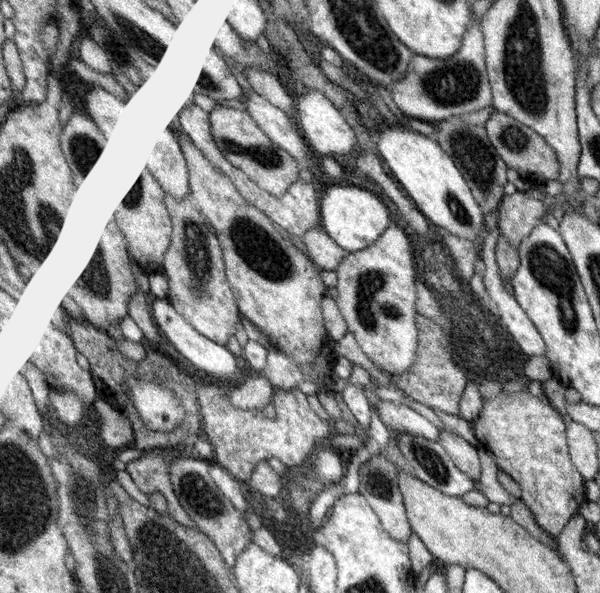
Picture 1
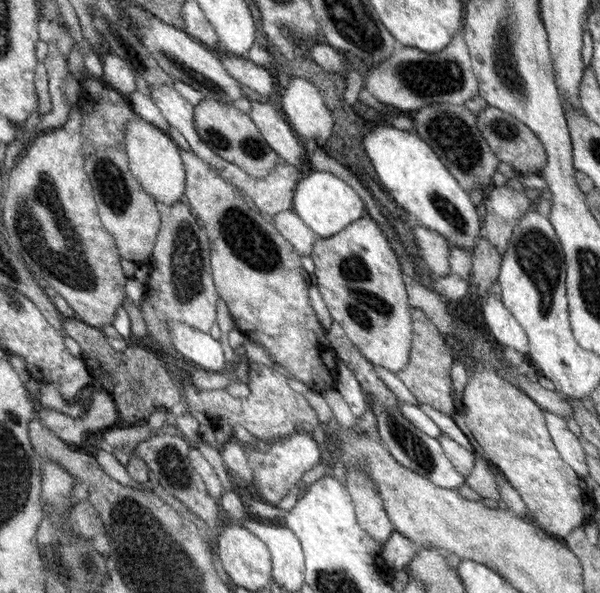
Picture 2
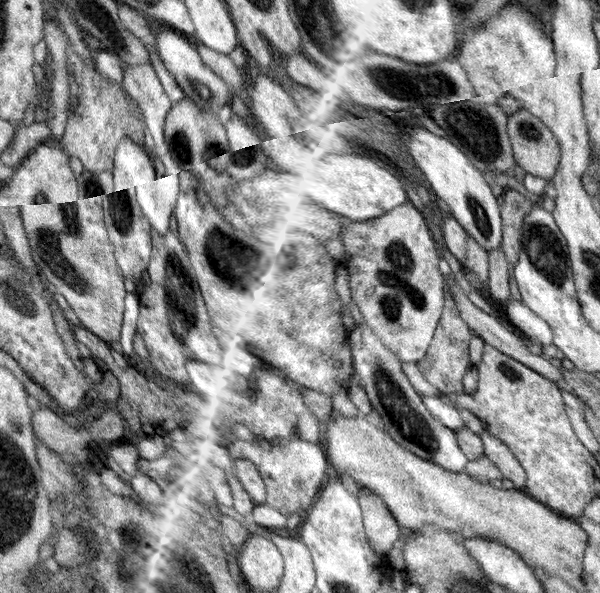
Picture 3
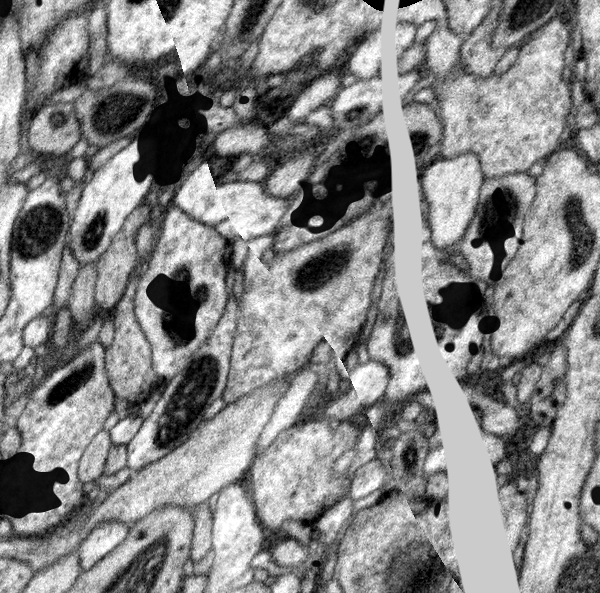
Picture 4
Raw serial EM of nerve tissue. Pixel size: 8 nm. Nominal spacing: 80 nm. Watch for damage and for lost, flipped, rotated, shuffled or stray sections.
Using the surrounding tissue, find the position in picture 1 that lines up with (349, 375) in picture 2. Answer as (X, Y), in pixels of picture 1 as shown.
(357, 386)

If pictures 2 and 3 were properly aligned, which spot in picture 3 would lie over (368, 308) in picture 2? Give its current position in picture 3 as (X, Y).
(397, 293)

